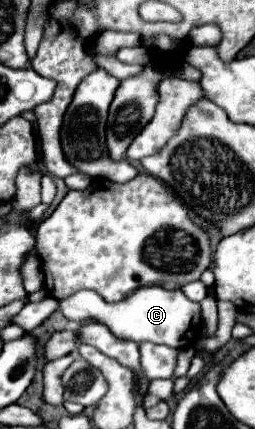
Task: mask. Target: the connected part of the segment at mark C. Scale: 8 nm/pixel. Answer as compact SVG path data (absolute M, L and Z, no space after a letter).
M142 287L128 295L126 299L118 303L106 303L98 293L94 291L78 291L70 295L68 299L58 301L60 311L66 319L84 323L84 321L98 321L106 325L118 339L134 341L134 343L158 343L168 345L176 349L190 347L196 339L198 327L202 325L200 319L200 303L190 301L182 291L168 291L162 287Z

